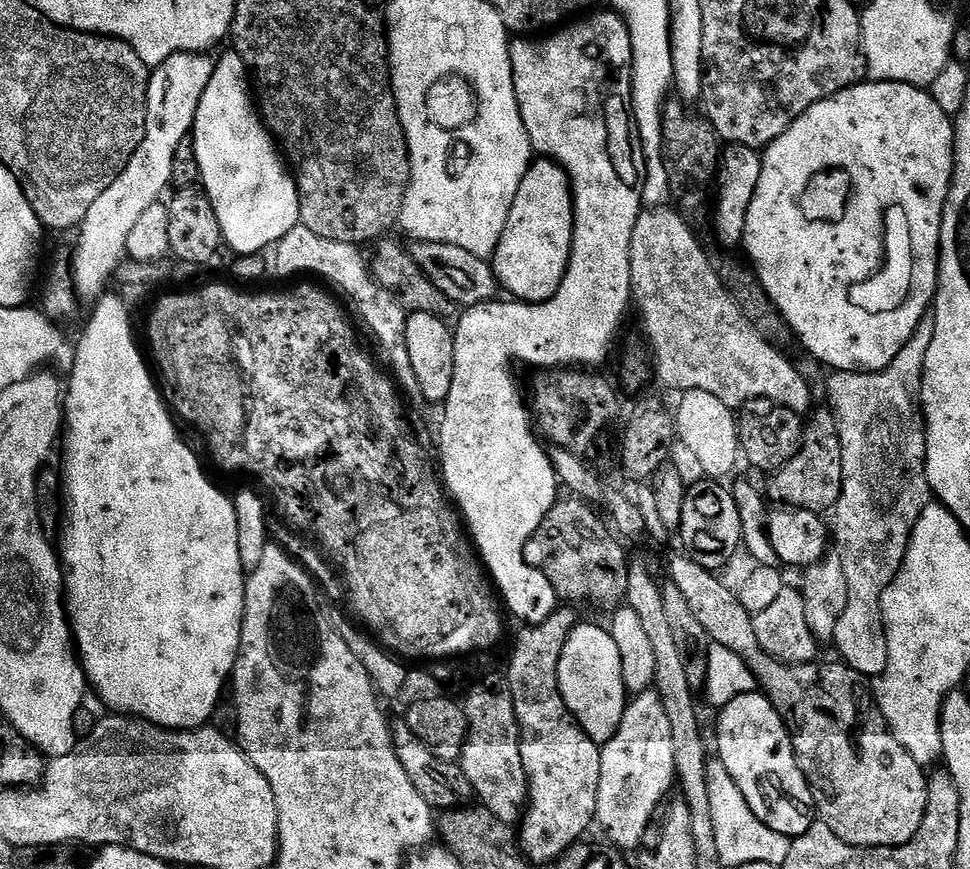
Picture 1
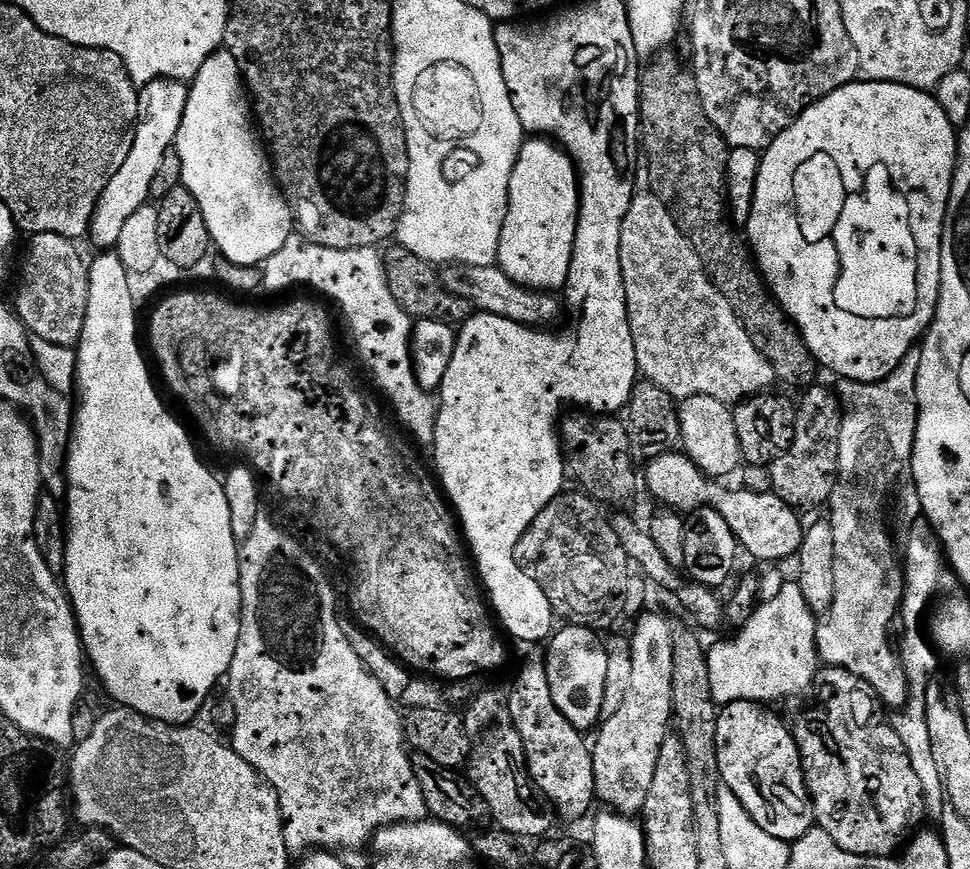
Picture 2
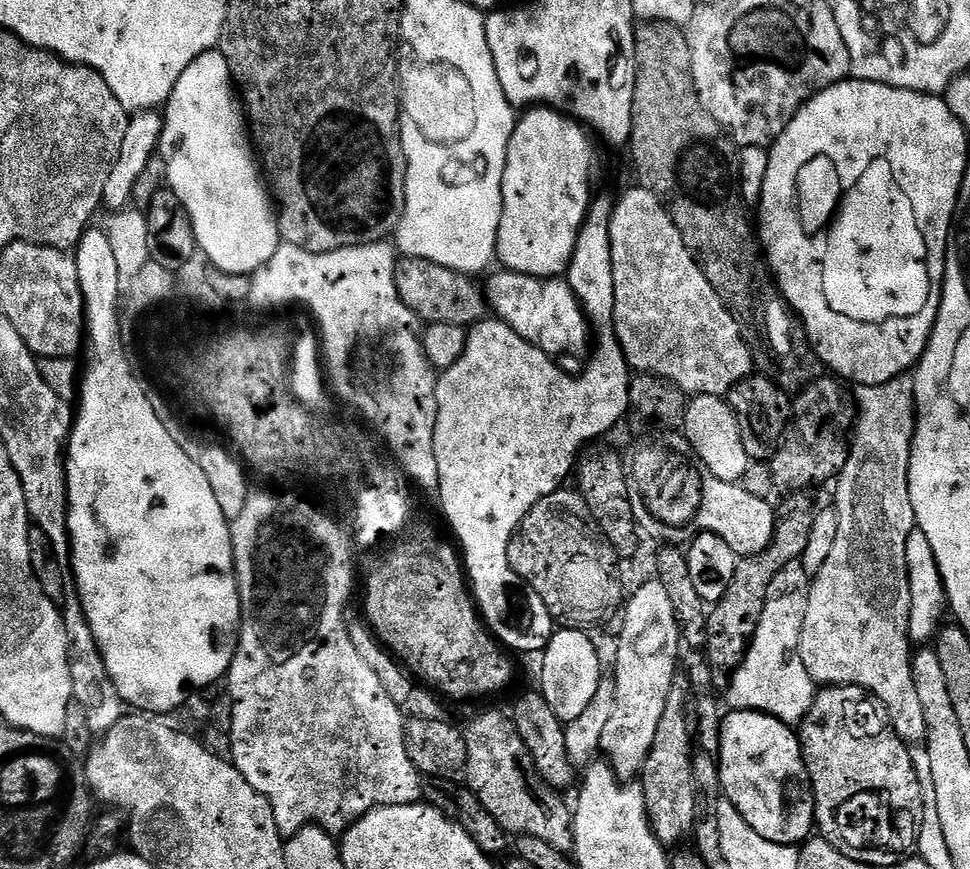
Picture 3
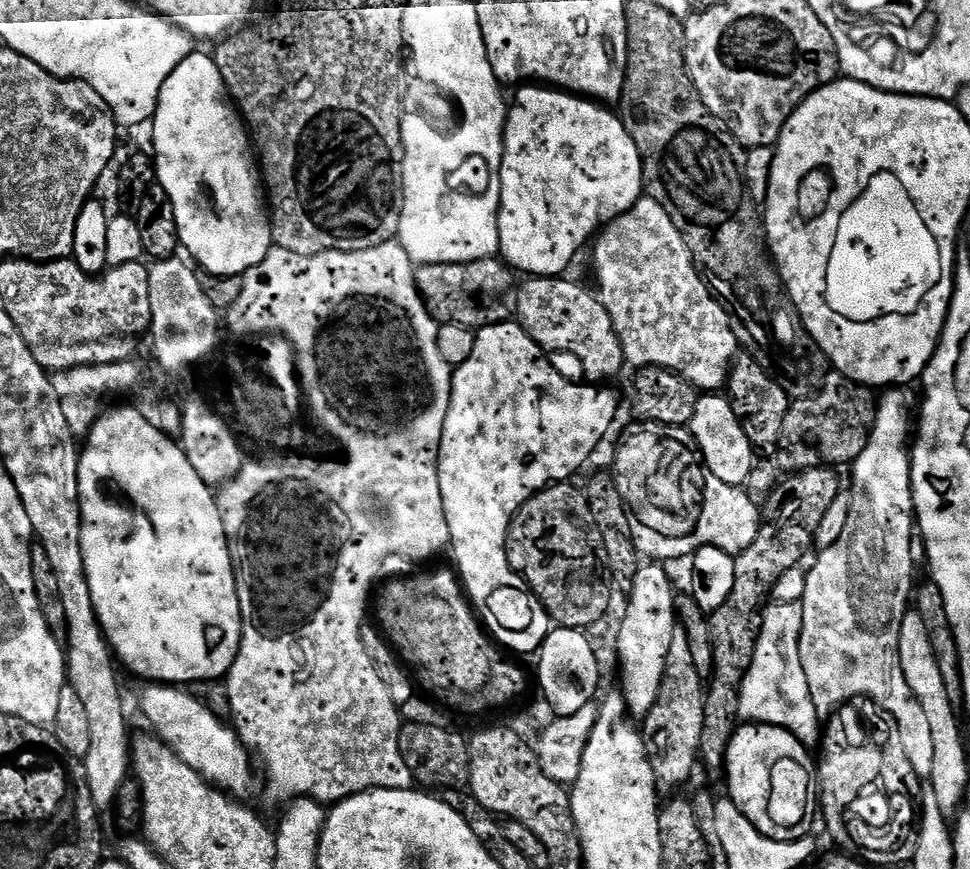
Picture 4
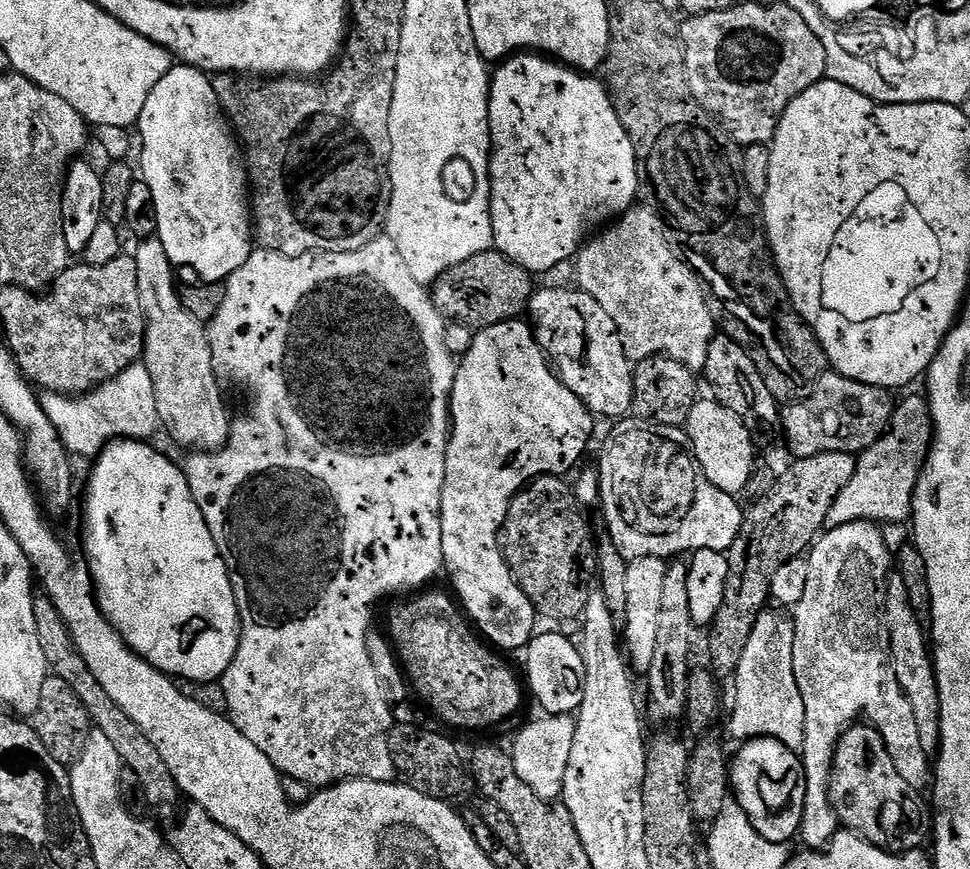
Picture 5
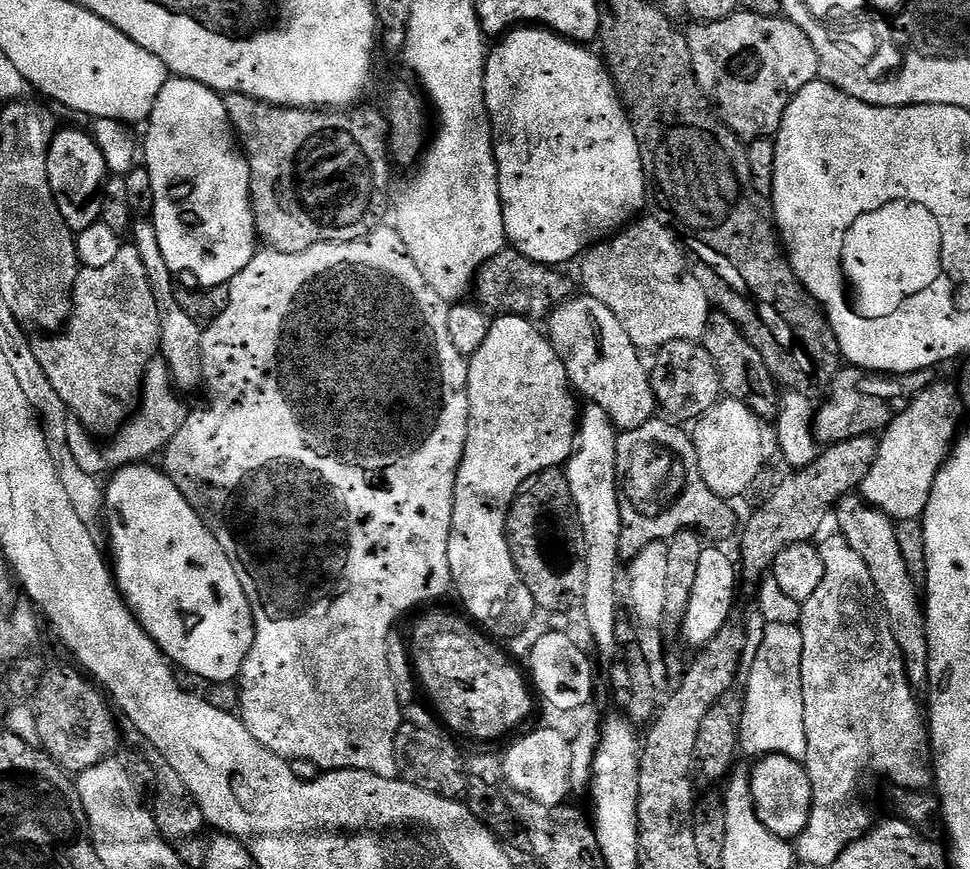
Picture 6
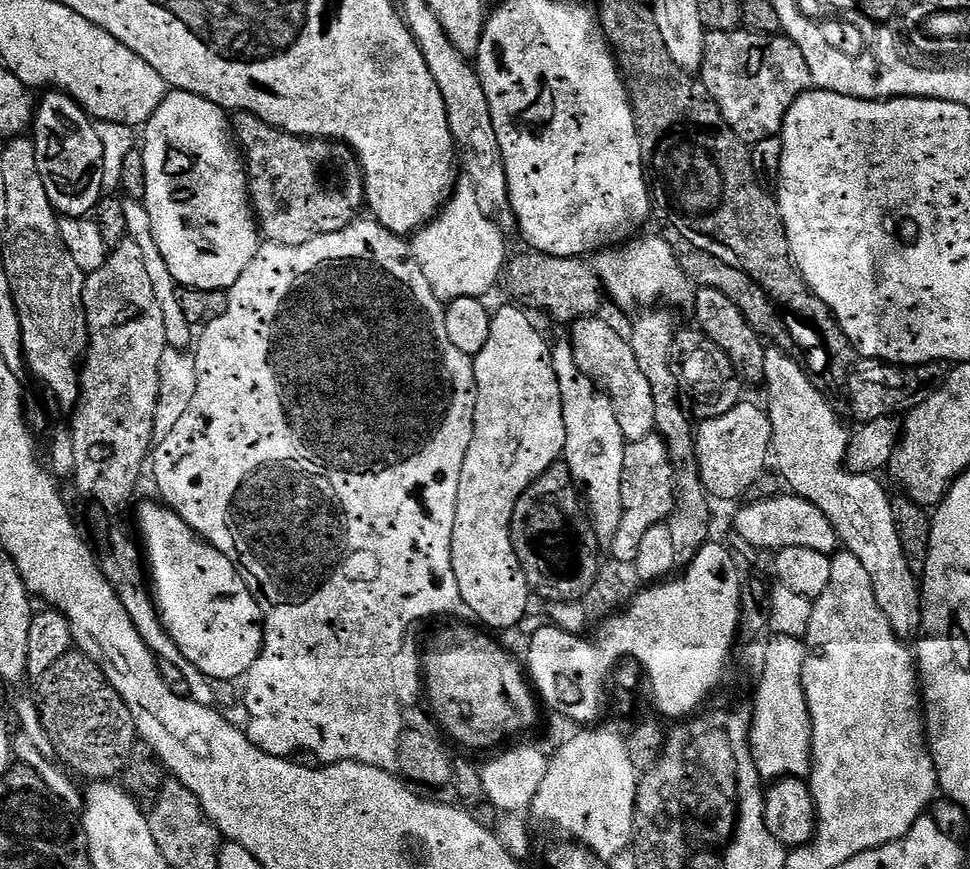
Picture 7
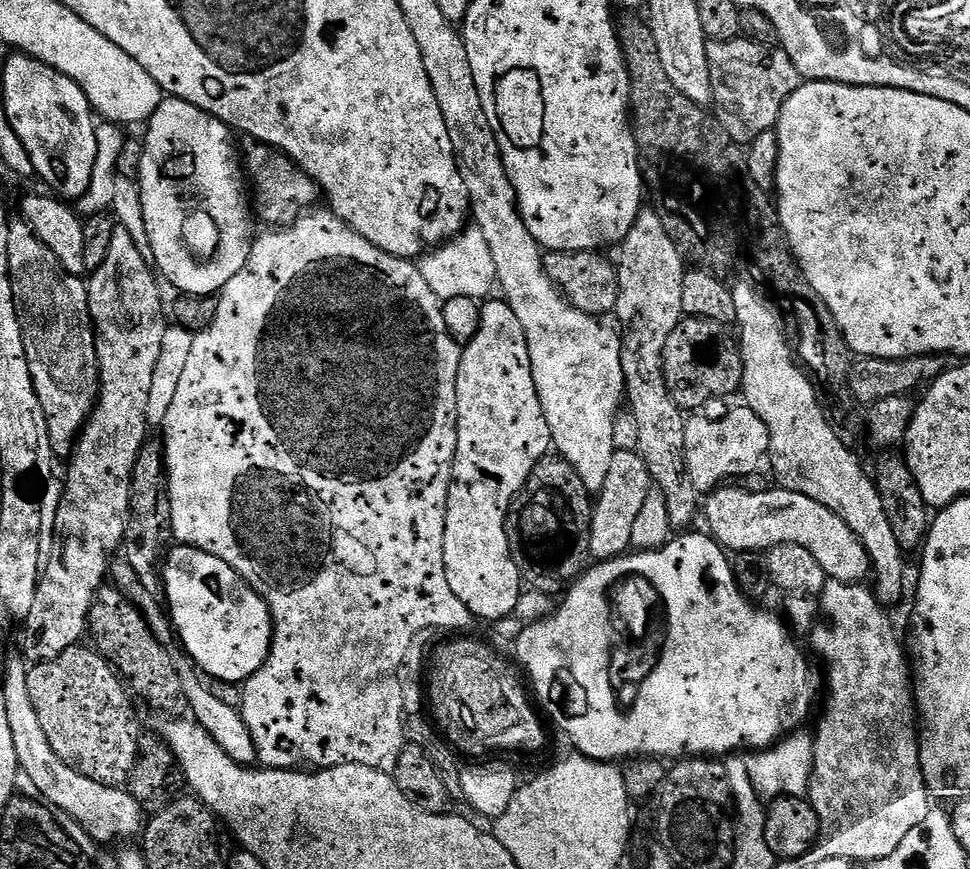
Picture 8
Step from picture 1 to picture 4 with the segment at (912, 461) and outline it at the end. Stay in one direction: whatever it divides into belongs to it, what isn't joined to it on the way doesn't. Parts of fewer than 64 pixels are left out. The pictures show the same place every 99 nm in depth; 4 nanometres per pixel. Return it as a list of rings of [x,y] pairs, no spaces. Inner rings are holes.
[[[892,386],[879,397],[876,405],[876,421],[872,427],[872,437],[868,439],[866,450],[862,450],[860,457],[851,465],[852,484],[856,487],[856,492],[860,496],[852,496],[850,500],[850,511],[846,530],[842,530],[842,538],[834,542],[834,546],[823,549],[819,553],[820,557],[816,560],[816,565],[812,569],[807,569],[805,578],[805,594],[802,601],[802,634],[800,635],[800,653],[802,654],[802,670],[806,670],[806,686],[810,686],[810,694],[814,698],[816,712],[822,718],[831,717],[837,708],[843,704],[855,701],[855,696],[868,696],[874,700],[883,713],[891,716],[899,730],[899,736],[903,740],[903,750],[910,764],[914,766],[917,776],[926,780],[933,772],[934,766],[934,741],[931,738],[931,729],[927,720],[927,715],[923,712],[920,702],[913,698],[913,691],[910,690],[909,683],[906,682],[906,674],[902,671],[902,662],[898,654],[898,642],[902,634],[902,618],[910,610],[910,601],[914,596],[914,584],[912,588],[912,567],[914,561],[910,554],[910,546],[914,539],[914,509],[912,506],[912,461],[910,459],[910,436],[908,440],[908,396],[903,387]]]

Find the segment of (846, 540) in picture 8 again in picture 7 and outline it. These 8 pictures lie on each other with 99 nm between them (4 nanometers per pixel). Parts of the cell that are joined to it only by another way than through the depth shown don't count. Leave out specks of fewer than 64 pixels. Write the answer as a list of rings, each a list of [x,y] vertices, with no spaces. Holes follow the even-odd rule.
[[[795,494],[772,496],[769,500],[756,500],[748,504],[736,516],[736,532],[752,548],[806,547],[809,550],[832,554],[837,551],[838,541],[834,526],[810,501]]]

